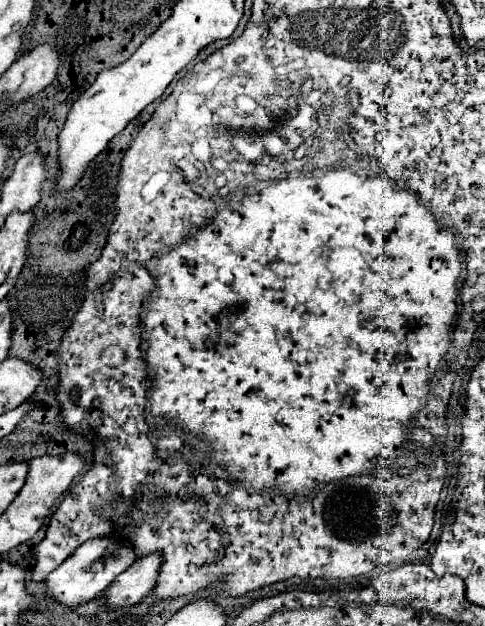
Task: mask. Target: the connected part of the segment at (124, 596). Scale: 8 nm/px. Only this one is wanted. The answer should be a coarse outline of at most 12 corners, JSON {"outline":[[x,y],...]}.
{"outline":[[158,554],[136,560],[106,590],[106,606],[138,604],[158,576]]}

